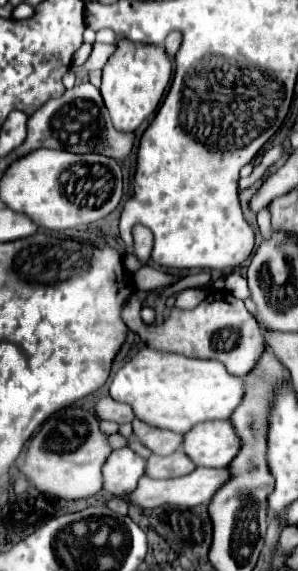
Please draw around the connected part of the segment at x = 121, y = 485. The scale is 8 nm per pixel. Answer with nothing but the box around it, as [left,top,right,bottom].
[103,447,145,495]

